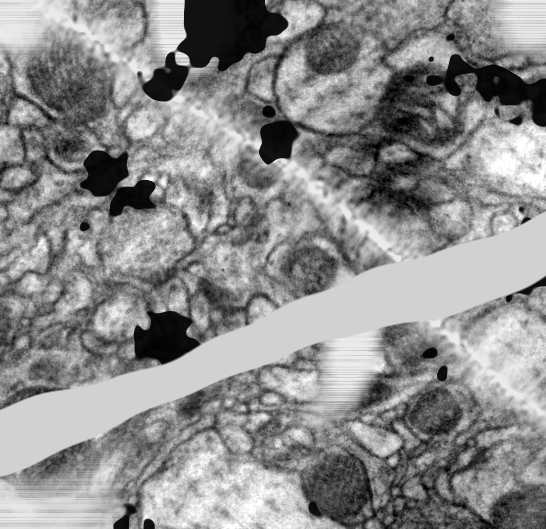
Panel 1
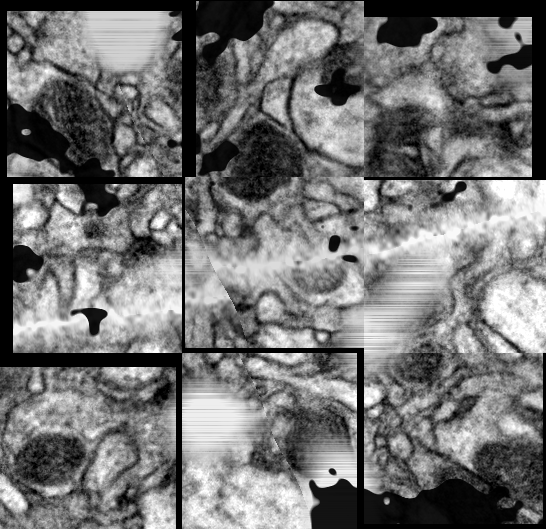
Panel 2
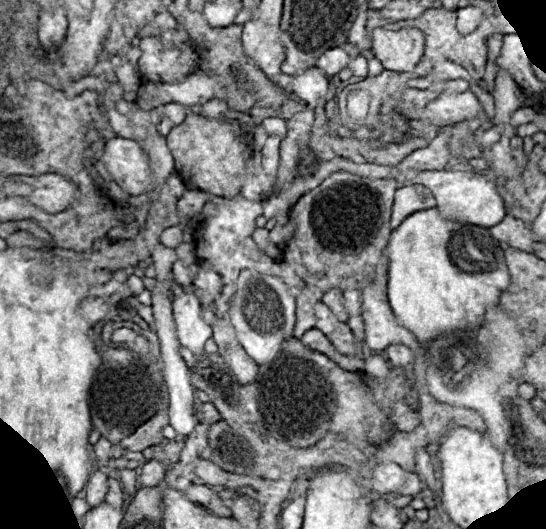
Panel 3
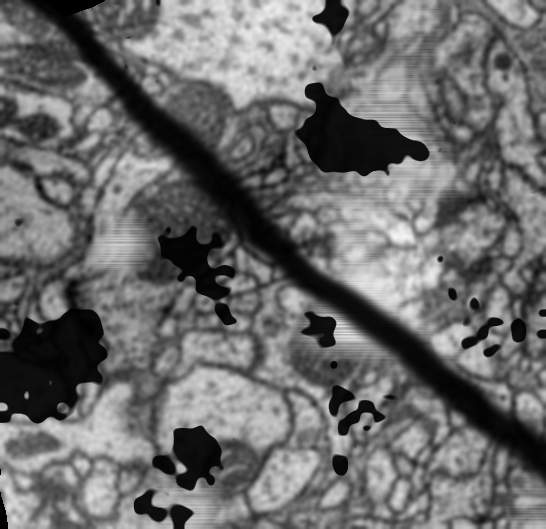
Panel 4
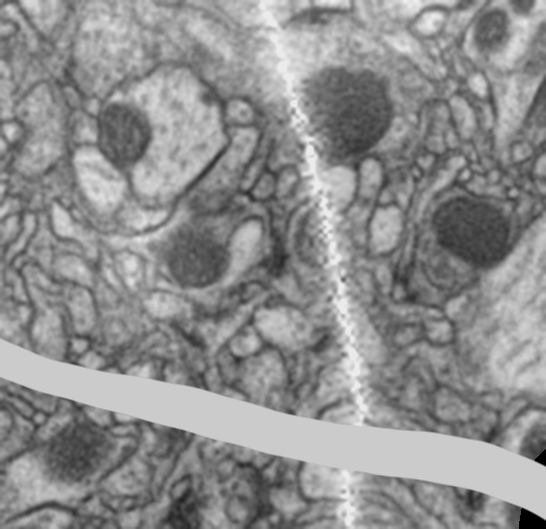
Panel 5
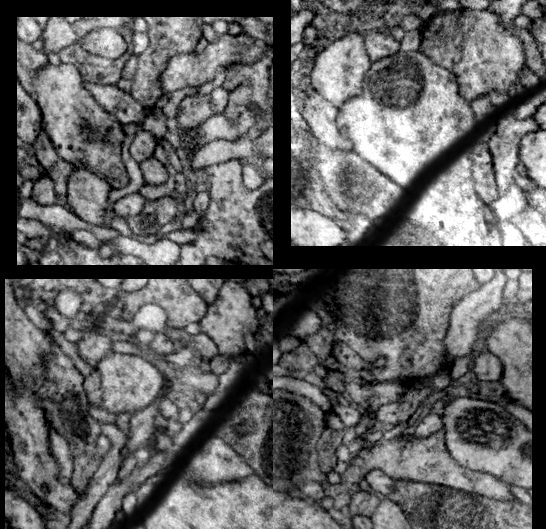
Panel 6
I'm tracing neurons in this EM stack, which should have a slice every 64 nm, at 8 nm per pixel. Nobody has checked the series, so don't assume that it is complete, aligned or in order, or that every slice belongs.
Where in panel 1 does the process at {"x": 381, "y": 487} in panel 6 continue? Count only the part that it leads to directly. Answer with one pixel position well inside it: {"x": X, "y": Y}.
{"x": 413, "y": 491}

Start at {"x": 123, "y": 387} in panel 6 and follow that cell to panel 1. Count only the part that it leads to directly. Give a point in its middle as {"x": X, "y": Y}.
{"x": 121, "y": 317}

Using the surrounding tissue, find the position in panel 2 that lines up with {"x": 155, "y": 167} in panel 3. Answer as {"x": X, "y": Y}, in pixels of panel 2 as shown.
{"x": 163, "y": 340}

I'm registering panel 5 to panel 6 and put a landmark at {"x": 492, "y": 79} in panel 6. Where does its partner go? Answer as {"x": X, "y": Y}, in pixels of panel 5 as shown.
{"x": 145, "y": 33}

